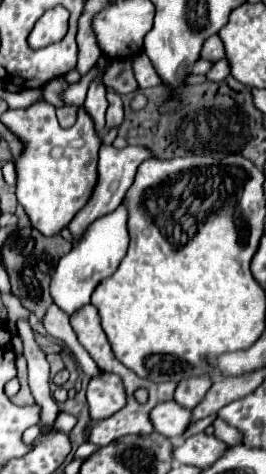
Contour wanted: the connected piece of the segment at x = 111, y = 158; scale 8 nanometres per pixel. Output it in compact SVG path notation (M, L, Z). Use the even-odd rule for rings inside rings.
M101 144L98 154L98 181L95 190L93 190L93 196L91 200L87 202L87 206L73 218L73 222L69 224L69 230L73 232L73 238L79 238L85 228L97 220L99 216L103 214L109 214L113 212L125 198L129 186L133 184L133 178L135 178L135 172L137 172L137 166L143 162L143 160L149 160L153 158L153 152L149 152L145 146L127 146L127 148L115 149L113 145Z

